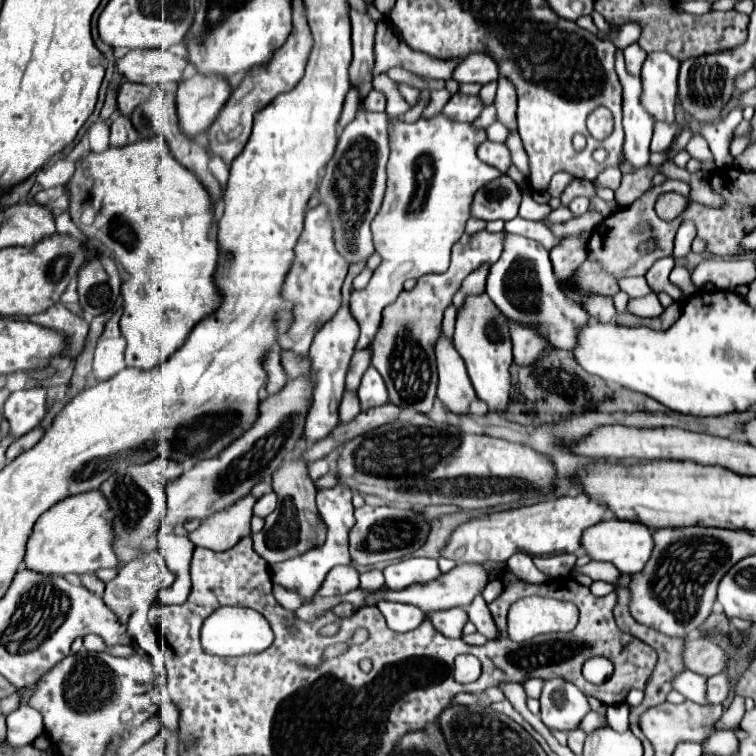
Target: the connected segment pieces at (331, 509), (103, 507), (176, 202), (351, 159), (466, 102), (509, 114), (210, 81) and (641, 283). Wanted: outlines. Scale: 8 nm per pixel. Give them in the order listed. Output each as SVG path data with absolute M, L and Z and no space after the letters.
M337 484L335 488L323 488L317 492L317 510L319 510L321 520L327 526L327 538L323 544L311 548L309 552L297 556L297 558L273 564L271 566L271 580L273 582L277 582L285 588L297 590L301 596L305 596L305 600L311 600L331 568L335 568L339 564L351 564L351 556L349 556L349 548L347 548L347 536L349 536L351 526L355 524L351 496L353 496L351 490L341 484Z
M101 490L67 496L67 500L55 504L33 528L27 542L25 566L43 574L85 574L99 568L117 568L119 558L113 550L113 526L105 518L107 510L109 504Z
M161 136L123 148L107 148L101 154L89 152L75 166L75 174L67 184L71 194L69 214L79 230L101 248L113 252L127 272L127 280L121 284L123 316L119 322L121 334L127 340L125 364L151 370L167 360L183 344L193 326L211 316L223 300L215 284L221 250L217 240L211 238L217 224L215 202L197 176L169 154L167 142Z
M357 112L355 120L343 130L337 150L325 168L325 176L319 184L323 202L331 210L335 228L335 246L339 254L349 262L359 262L373 254L373 240L369 224L379 212L385 192L385 164L387 164L387 114Z
M453 94L451 100L445 104L443 114L453 118L453 120L461 120L461 122L475 122L479 118L483 110L483 100L475 94L475 96L467 96L467 94Z
M501 76L499 78L499 88L497 88L497 96L495 96L495 106L497 106L497 120L503 122L507 128L515 130L517 122L515 122L515 110L517 110L517 92L515 86Z
M197 73L181 79L176 92L176 111L181 132L187 138L195 138L199 132L209 130L229 96L231 86L223 78Z
M644 276L623 277L619 280L619 288L629 294L629 298L639 298L652 293Z

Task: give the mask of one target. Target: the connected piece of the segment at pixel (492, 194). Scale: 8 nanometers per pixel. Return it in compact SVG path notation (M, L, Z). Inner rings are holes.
M505 176L493 182L487 182L475 192L471 202L471 216L479 220L513 220L517 216L521 194L517 184Z

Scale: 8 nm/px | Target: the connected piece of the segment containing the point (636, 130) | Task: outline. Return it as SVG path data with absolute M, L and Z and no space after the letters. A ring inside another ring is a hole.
M617 50L615 60L617 76L623 86L623 128L625 128L625 160L635 168L641 168L649 162L649 142L653 134L653 116L645 112L641 104L641 78L631 76L623 64L623 52Z

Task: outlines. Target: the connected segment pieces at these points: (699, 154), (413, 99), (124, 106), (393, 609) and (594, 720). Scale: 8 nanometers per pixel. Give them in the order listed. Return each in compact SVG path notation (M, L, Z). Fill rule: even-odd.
M700 135L693 136L685 149L691 157L697 158L700 161L713 158L706 140Z
M399 84L399 90L401 90L401 94L403 94L403 98L407 100L409 106L415 106L415 104L419 102L419 94L421 94L421 90L411 88L411 86L407 86L407 84Z
M119 82L117 84L117 108L123 116L129 116L135 106L151 96L151 86L135 84L135 82Z
M381 602L381 614L385 616L387 626L395 632L415 630L425 618L425 614L417 606L397 602Z
M589 712L589 714L581 720L579 728L581 728L585 734L589 734L589 732L593 732L595 728L599 728L601 724L605 724L605 722L599 718L599 714L597 714L597 712Z

